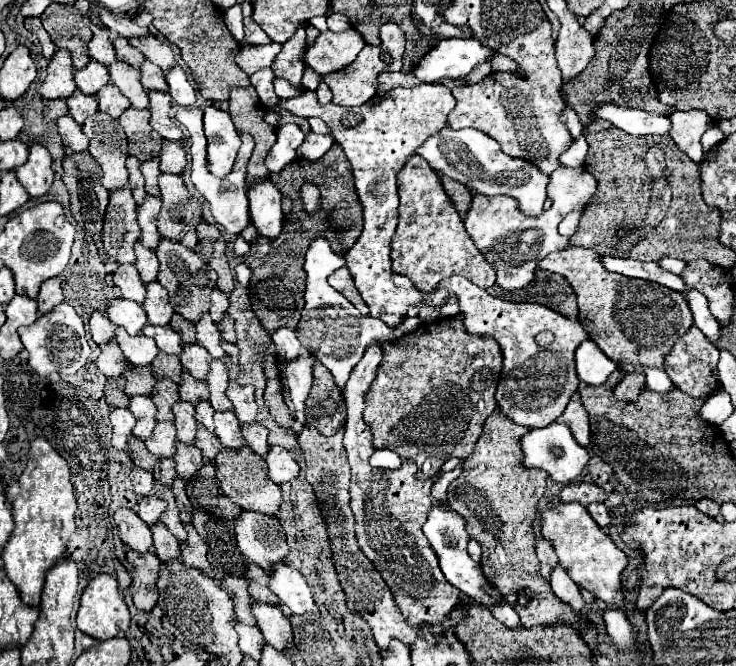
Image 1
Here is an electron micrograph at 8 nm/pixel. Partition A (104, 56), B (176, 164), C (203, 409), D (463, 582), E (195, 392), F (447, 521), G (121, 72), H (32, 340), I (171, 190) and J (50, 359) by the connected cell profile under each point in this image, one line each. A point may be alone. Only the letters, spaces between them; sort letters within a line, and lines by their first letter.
A
B
C
D F
E
G
H J
I

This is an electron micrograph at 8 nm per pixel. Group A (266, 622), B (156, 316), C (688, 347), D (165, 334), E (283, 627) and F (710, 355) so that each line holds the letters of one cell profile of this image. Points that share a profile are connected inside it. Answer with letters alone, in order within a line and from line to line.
A E
B
C F
D

